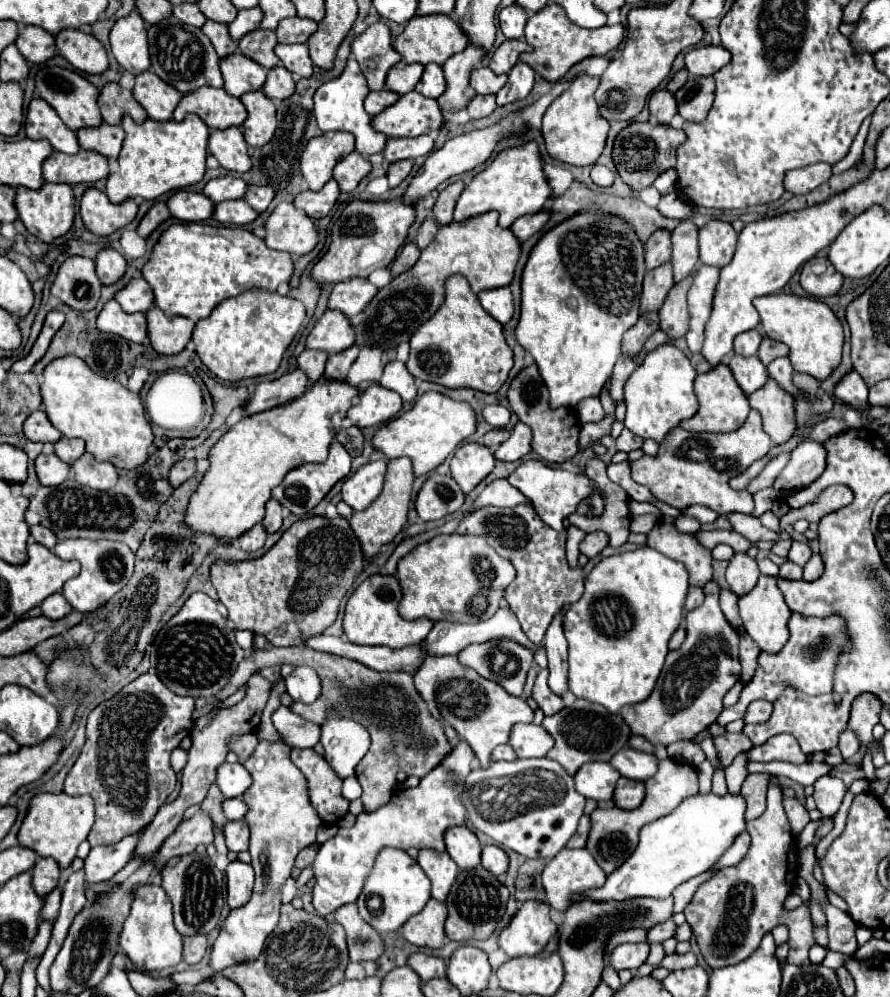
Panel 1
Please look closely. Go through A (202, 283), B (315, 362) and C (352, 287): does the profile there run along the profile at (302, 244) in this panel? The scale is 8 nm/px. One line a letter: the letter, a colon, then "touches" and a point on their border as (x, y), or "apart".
A: touches (276, 249)
B: apart
C: apart

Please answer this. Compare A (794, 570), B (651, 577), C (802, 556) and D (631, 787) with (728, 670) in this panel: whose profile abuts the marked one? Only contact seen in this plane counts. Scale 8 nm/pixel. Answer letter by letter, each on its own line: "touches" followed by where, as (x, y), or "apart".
A: apart
B: touches (652, 689)
C: apart
D: apart

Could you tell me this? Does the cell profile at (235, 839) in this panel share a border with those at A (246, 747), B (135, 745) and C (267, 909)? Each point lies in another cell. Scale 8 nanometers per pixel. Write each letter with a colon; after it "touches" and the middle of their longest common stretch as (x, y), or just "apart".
A: apart
B: apart
C: touches (249, 832)

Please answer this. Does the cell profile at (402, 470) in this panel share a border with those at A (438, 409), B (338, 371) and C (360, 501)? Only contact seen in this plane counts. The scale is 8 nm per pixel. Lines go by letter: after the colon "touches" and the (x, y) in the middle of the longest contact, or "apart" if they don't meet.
A: touches (411, 461)
B: apart
C: touches (380, 491)

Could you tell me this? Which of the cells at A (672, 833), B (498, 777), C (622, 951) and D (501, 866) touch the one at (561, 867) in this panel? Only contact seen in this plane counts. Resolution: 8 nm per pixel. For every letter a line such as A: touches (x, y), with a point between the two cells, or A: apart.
A: touches (596, 888)
B: touches (556, 853)
C: apart
D: apart

